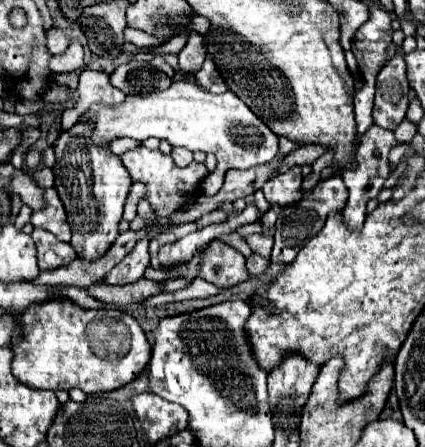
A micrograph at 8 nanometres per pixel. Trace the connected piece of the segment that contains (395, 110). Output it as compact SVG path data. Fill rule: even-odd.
M394 55L378 73L376 101L374 101L374 125L394 131L404 119L408 109L408 79L404 57Z

